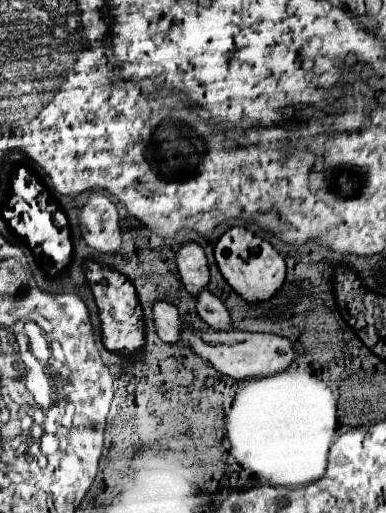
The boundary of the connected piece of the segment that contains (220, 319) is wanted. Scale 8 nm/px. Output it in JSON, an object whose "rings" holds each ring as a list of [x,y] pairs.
{"rings":[[[207,289],[197,295],[197,313],[213,329],[229,329],[229,313],[225,305]]]}

